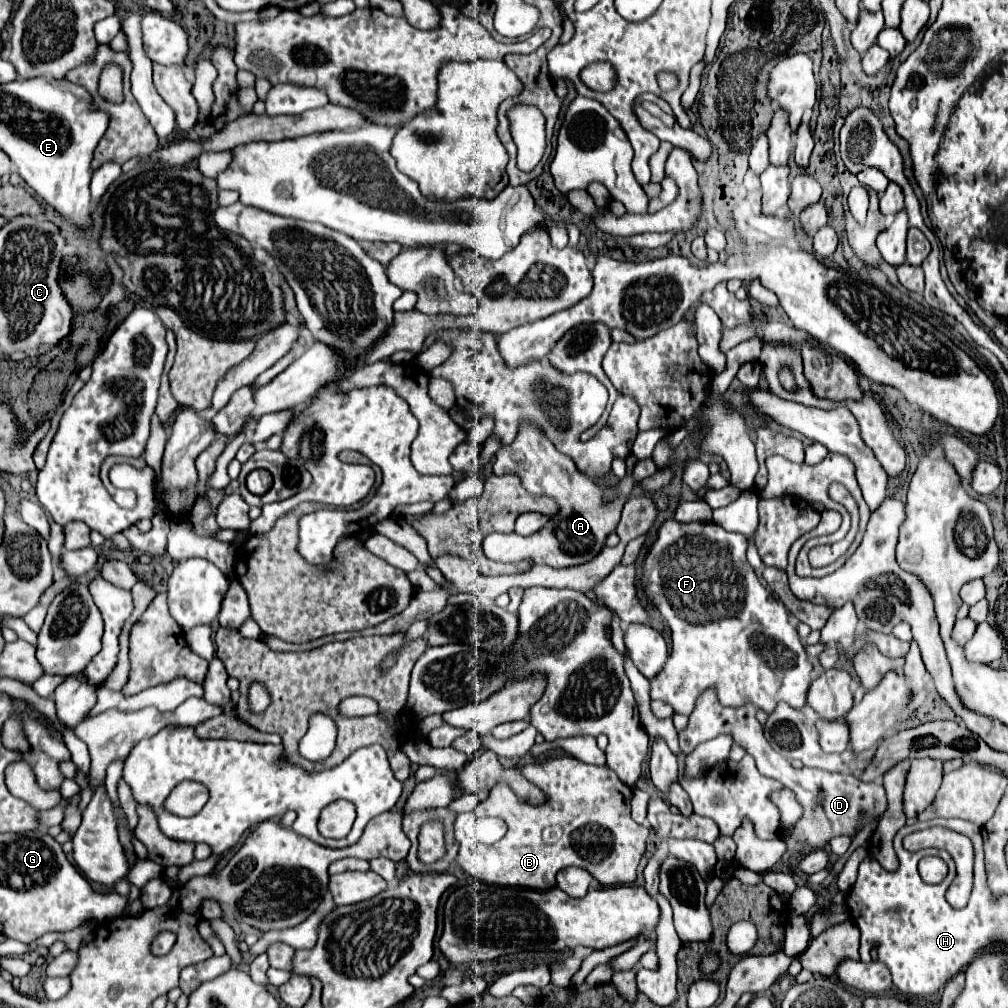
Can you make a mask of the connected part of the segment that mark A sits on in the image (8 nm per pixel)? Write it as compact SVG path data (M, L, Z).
M520 424L520 430L512 444L502 446L496 452L494 474L518 474L522 484L532 494L548 494L556 498L560 504L560 512L550 518L550 522L538 530L534 536L520 534L490 534L484 538L484 554L496 562L520 562L532 560L534 564L548 564L552 568L570 568L586 564L596 558L606 544L608 534L612 534L618 526L622 500L616 506L608 502L608 506L596 506L596 482L580 474L574 460L554 448L554 444L546 438L536 424Z

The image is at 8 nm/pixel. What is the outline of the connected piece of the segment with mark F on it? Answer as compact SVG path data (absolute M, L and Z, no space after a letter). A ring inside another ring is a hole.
M668 520L660 526L658 538L644 560L642 584L672 630L672 652L660 676L650 682L650 696L654 700L664 700L674 712L690 716L696 708L696 700L712 688L722 706L740 708L746 702L752 702L768 714L772 714L780 702L790 704L794 710L804 708L812 664L796 626L790 624L788 610L782 602L772 598L770 590L762 586L754 568L748 564L746 538L742 534L726 532L714 522L680 524Z

